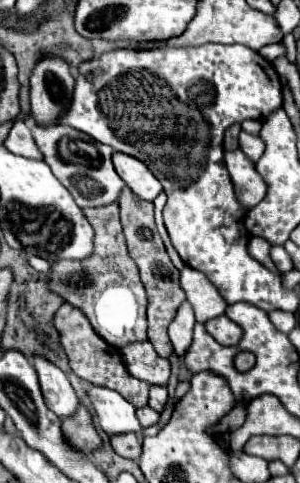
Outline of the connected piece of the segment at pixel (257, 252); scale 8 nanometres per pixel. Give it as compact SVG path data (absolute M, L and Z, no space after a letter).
M255 236L249 241L249 254L251 254L255 260L259 260L261 264L265 264L267 268L275 270L273 262L271 262L271 258L269 258L269 248L271 248L269 242L261 237Z

